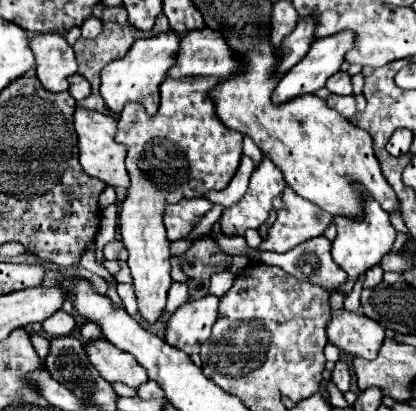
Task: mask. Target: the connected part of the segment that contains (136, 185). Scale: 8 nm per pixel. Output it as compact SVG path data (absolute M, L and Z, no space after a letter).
M166 78L160 86L160 108L154 116L148 116L145 108L138 102L128 102L122 110L122 116L118 120L118 134L116 142L124 144L128 148L126 166L130 174L130 188L128 198L122 204L120 212L120 234L122 242L128 250L128 266L136 290L136 302L138 312L148 324L156 324L164 312L166 306L166 294L172 284L170 280L170 242L166 238L162 212L166 204L176 204L182 198L198 198L204 196L208 190L224 190L228 182L234 178L240 158L242 158L242 136L236 130L228 130L220 118L216 116L214 100L210 96L210 90L218 84L218 78Z

